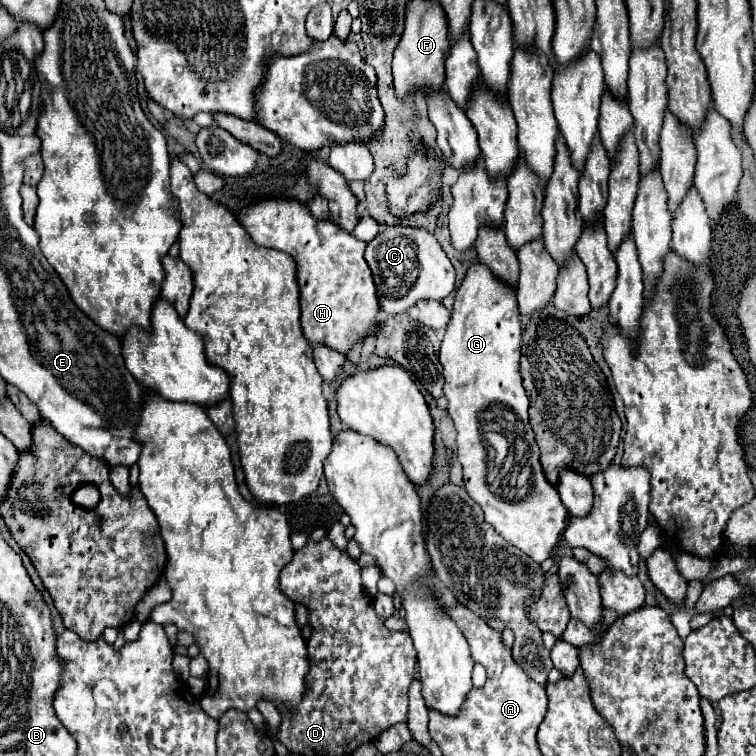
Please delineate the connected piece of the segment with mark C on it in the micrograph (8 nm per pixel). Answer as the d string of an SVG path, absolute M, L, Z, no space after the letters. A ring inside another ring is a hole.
M388 226L368 244L366 262L372 270L376 292L380 296L380 314L384 316L406 312L418 300L442 300L454 290L454 266L438 240L426 230Z

